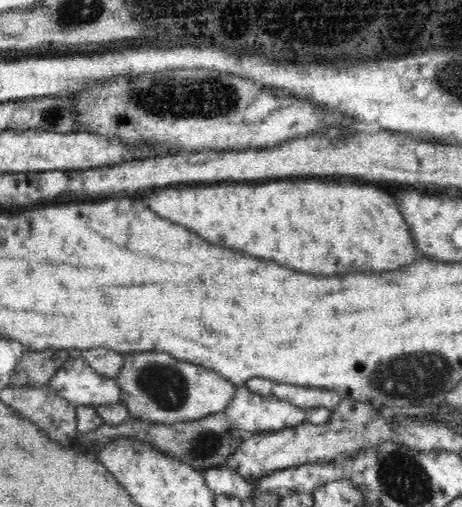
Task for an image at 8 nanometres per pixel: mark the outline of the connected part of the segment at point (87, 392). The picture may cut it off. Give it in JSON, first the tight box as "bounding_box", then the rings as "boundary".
{"bounding_box":[49,356,121,407],"boundary":[[[82,356],[68,358],[49,385],[62,398],[76,405],[97,407],[121,402],[118,381],[98,374]]]}

